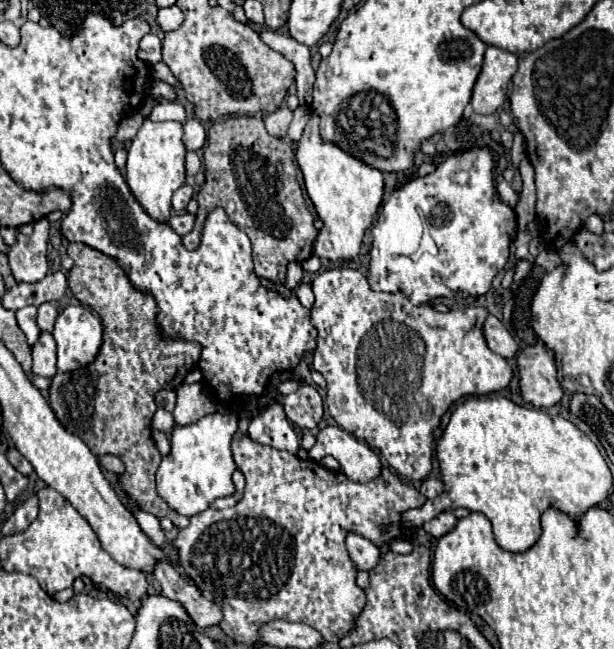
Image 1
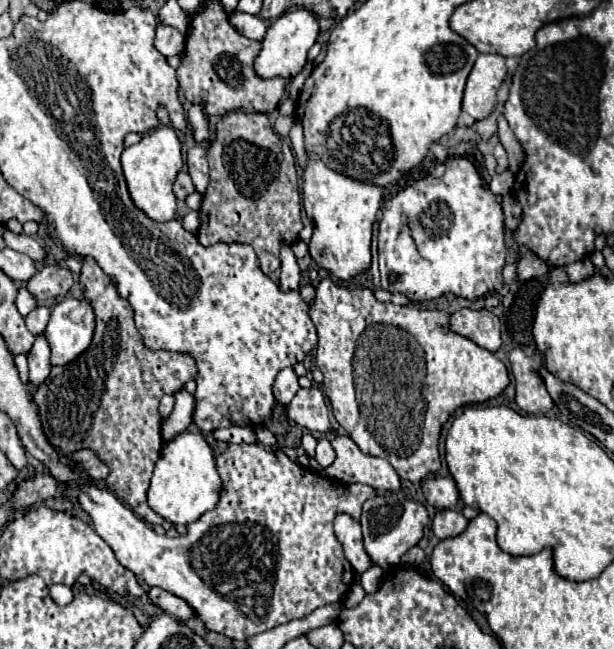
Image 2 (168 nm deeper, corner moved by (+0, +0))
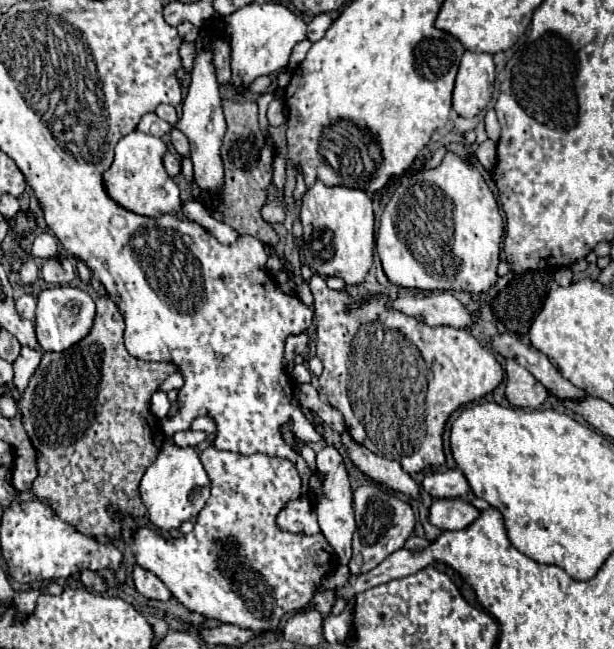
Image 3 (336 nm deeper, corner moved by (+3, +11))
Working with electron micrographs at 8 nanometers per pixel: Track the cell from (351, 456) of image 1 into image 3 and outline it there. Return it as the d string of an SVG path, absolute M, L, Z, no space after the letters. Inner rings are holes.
M347 430L341 432L341 442L343 442L343 448L347 450L351 462L355 464L355 468L359 472L363 472L365 476L369 476L371 480L375 480L383 486L389 486L395 492L401 492L401 494L411 496L411 498L419 496L417 482L401 468L401 464L397 464L395 460L381 458L381 456L373 454L371 450L367 450L365 446L357 444L349 436Z

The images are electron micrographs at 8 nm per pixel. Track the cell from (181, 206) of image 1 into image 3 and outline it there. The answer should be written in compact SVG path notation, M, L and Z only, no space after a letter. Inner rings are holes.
M169 150L163 158L163 164L165 164L165 170L171 178L175 178L177 174L181 174L181 156L177 156L175 150Z

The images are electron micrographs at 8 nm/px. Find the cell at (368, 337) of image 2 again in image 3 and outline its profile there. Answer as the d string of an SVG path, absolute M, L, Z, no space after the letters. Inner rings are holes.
M319 274L311 278L311 292L315 296L317 358L323 362L319 384L327 394L329 404L343 414L347 432L353 436L353 440L377 456L399 462L409 474L417 474L427 466L443 466L445 454L441 436L451 412L461 404L493 392L503 380L503 368L491 348L483 346L469 330L427 326L401 310L387 308L387 302L393 298L381 292L351 296L343 290L331 290L325 278ZM349 304L361 306L347 310ZM351 356L355 356L357 362L351 362Z

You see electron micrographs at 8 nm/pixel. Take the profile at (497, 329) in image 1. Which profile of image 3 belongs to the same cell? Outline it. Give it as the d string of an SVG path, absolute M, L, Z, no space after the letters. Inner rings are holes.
M431 294L425 298L397 298L393 308L423 320L429 326L471 328L477 324L479 312L471 312L453 294Z

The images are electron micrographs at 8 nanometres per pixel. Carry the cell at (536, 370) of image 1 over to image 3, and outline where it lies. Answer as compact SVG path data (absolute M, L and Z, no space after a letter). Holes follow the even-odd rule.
M507 358L505 372L507 372L505 396L511 406L533 410L533 408L539 408L547 400L549 392L545 390L545 386L539 380L535 380L527 368L519 366L517 360Z

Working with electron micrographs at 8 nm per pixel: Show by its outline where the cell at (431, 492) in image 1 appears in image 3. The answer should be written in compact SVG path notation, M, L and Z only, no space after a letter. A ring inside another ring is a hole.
M457 468L443 470L443 472L439 470L429 472L423 478L423 490L433 498L461 498L471 492L463 472Z

